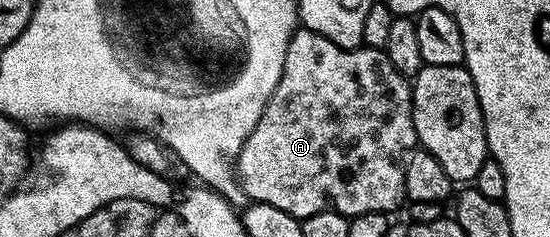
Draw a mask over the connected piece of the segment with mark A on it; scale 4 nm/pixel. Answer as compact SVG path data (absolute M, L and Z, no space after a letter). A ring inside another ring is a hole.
M298 28L290 38L288 52L284 56L284 68L280 72L280 80L276 84L268 104L264 104L264 112L260 112L260 120L256 120L256 128L252 128L248 140L244 140L244 144L240 148L236 177L239 186L242 187L243 195L250 202L272 204L272 208L280 208L280 212L288 212L293 218L299 220L325 210L334 210L338 214L347 216L364 212L386 214L404 202L406 192L404 167L410 151L415 149L417 142L418 133L414 127L414 96L411 83L400 72L396 72L396 68L392 68L392 60L388 60L385 49L345 50L332 44L332 40L328 40L316 32Z

